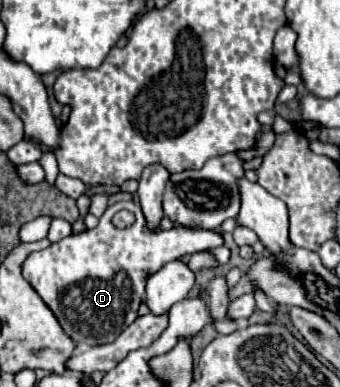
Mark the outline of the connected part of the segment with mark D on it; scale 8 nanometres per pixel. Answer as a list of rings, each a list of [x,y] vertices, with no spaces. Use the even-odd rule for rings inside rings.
[[[119,201],[103,213],[95,229],[71,233],[47,249],[31,253],[23,263],[23,277],[53,311],[65,335],[75,343],[93,347],[113,343],[137,319],[147,277],[169,261],[219,245],[223,245],[219,231],[173,227],[171,231],[149,233],[141,207],[135,201]],[[121,209],[135,215],[135,223],[125,229],[117,229],[111,223],[113,215]]]

